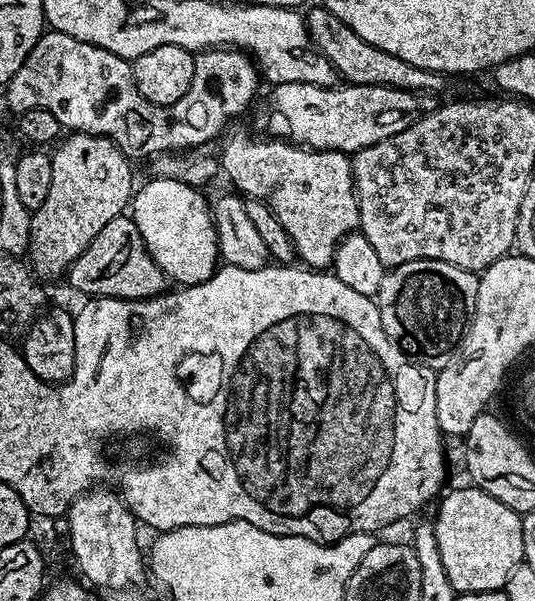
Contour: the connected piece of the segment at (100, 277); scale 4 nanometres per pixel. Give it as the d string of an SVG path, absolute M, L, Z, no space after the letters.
M128 214L110 218L110 222L98 230L94 242L90 242L90 246L86 246L86 250L82 250L82 254L68 268L67 280L70 287L85 292L85 297L113 296L123 300L145 300L158 296L170 284L158 262L154 262L138 226Z

